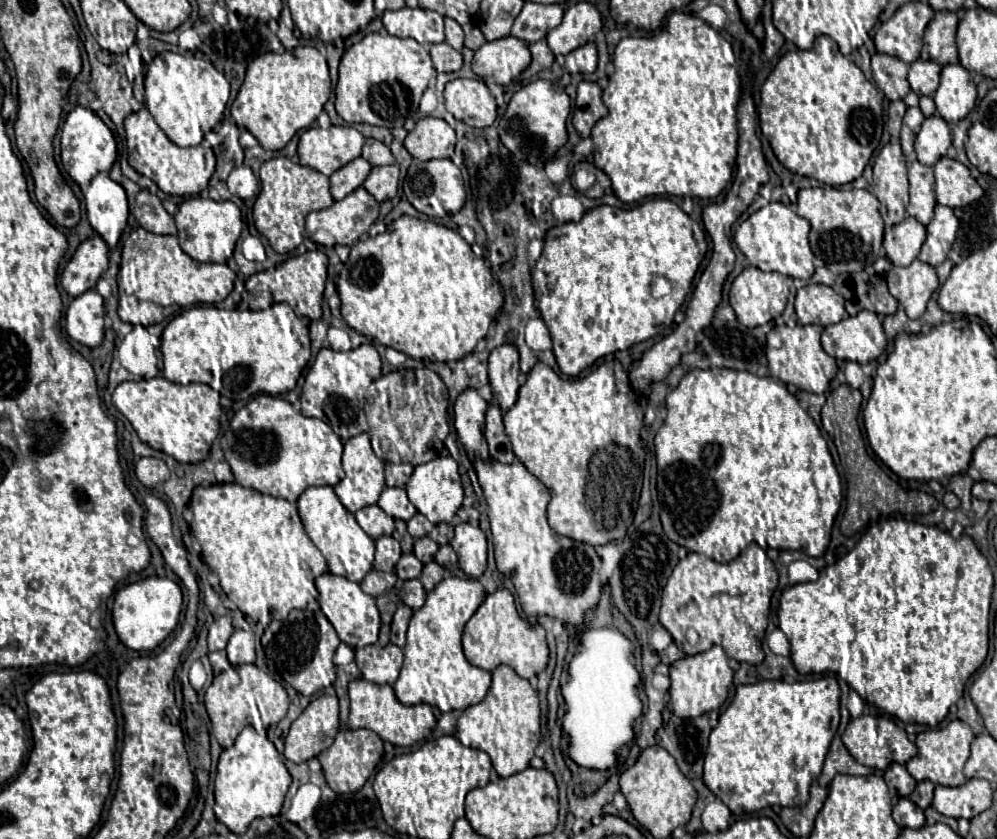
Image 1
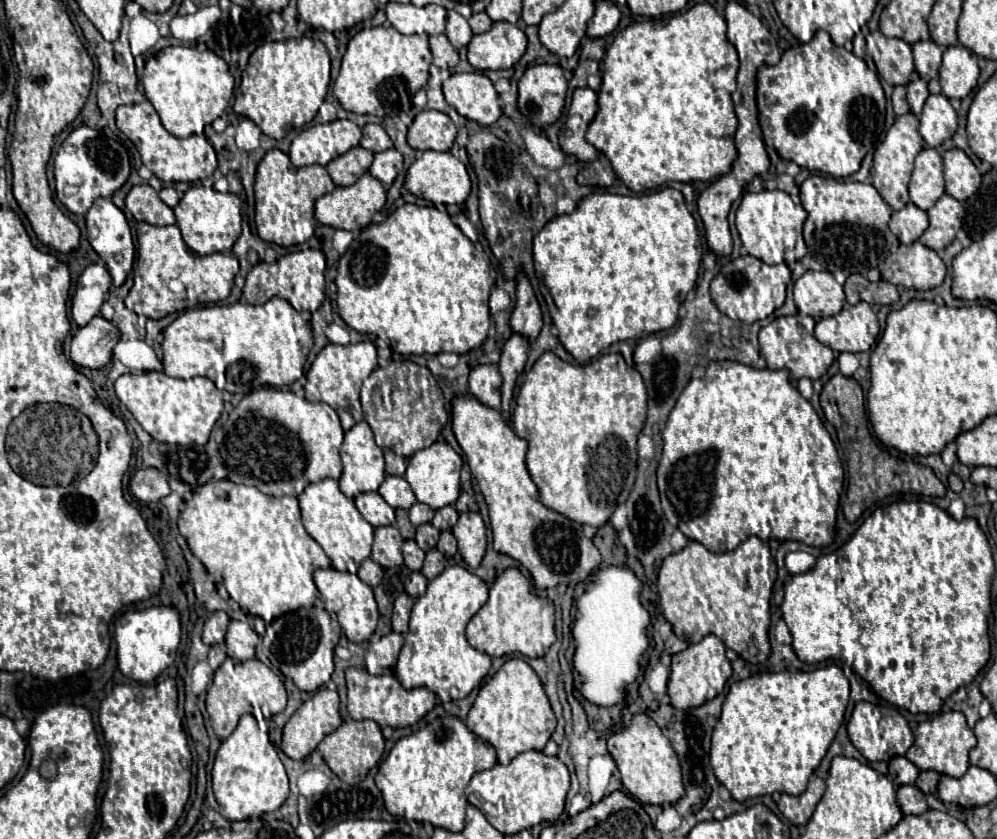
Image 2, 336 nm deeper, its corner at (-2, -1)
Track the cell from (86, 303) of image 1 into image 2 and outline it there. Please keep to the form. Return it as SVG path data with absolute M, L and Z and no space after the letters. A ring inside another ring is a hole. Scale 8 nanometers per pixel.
M93 316L89 324L77 330L71 342L71 360L85 368L101 368L111 360L113 346L119 342L119 330L103 316Z

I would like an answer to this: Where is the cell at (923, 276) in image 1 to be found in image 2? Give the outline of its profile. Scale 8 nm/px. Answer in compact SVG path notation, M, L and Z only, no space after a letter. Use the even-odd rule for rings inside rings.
M921 242L899 246L883 264L881 278L907 290L933 290L945 278L943 260Z

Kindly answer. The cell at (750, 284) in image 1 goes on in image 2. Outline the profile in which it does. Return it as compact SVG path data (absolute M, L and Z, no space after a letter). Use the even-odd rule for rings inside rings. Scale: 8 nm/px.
M741 256L723 266L723 270L711 282L711 298L717 308L727 314L731 320L739 320L743 324L753 324L757 320L767 318L773 310L781 308L785 302L785 290L791 280L791 272L787 264L767 266L753 256Z

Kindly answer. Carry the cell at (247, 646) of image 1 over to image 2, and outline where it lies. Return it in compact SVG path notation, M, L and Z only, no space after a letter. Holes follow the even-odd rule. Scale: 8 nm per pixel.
M231 622L231 628L227 630L225 642L227 642L227 656L233 660L251 660L255 658L255 646L261 638L257 632L245 624L245 622Z

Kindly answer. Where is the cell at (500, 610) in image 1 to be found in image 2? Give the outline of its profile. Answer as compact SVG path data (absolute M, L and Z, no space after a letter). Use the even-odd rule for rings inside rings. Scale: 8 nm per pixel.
M509 568L505 570L489 590L489 600L467 624L467 642L479 650L495 656L523 654L529 658L543 656L555 642L555 608L547 598L537 598L529 592L529 582L525 576Z

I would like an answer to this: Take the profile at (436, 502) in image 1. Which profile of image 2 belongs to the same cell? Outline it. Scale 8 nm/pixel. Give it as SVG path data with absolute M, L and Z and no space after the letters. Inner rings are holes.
M435 442L429 448L415 452L415 456L409 460L405 480L411 484L419 502L427 504L433 510L439 510L439 508L455 504L455 500L459 498L459 494L461 494L461 490L459 490L461 466L463 466L461 456L447 442Z

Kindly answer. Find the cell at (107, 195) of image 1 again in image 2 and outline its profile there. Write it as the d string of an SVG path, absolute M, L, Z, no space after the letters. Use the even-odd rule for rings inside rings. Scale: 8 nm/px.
M97 198L93 202L93 206L87 212L87 238L89 244L93 246L93 250L105 260L107 270L113 278L115 286L121 286L123 280L127 278L131 266L133 266L133 258L135 258L135 246L133 246L133 238L131 238L131 228L129 222L125 218L125 214L113 204L111 198Z

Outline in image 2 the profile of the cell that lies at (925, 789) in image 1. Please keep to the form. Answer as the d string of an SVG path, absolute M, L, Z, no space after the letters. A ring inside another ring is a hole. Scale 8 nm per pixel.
M921 772L919 780L915 782L915 786L923 792L923 794L935 794L937 792L937 784L939 784L939 774L937 772Z

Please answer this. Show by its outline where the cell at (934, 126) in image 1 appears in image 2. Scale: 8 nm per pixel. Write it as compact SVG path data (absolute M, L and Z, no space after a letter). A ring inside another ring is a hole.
M929 96L919 118L919 132L929 148L939 148L957 130L957 112L943 96Z

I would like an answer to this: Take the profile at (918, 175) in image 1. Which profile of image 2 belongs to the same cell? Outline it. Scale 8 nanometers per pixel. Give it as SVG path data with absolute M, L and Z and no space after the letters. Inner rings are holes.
M923 148L915 158L915 170L909 182L909 196L915 206L929 210L945 192L943 160L933 148Z

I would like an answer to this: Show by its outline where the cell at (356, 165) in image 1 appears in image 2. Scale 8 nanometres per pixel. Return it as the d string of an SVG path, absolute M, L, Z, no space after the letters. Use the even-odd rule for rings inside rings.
M355 146L347 154L331 160L325 168L337 186L351 186L369 170L371 162L373 154L363 146Z

